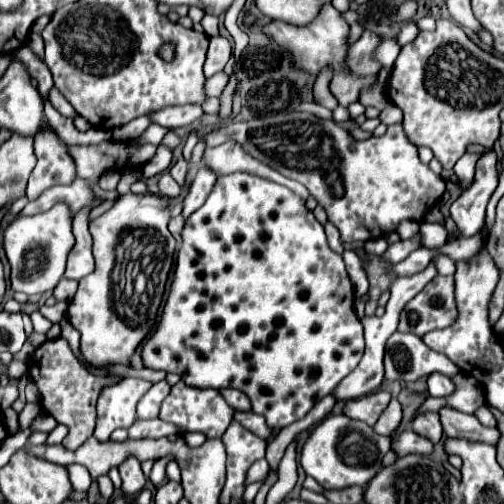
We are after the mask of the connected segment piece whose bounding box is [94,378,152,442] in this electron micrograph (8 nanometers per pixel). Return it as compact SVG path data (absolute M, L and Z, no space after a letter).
M124 378L122 382L104 388L98 398L98 424L94 436L100 442L106 442L114 430L128 430L136 420L138 400L150 388L152 382L142 378Z

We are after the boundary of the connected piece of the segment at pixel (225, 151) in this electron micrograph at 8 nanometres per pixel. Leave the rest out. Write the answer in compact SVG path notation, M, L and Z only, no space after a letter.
M224 142L216 148L206 148L204 152L204 162L208 168L212 168L216 174L232 174L232 172L248 172L260 178L268 178L276 184L282 184L286 188L290 188L294 194L298 194L302 200L308 198L308 190L304 186L300 186L298 182L282 176L280 172L276 172L274 168L262 164L260 160L252 158L248 152L244 152L244 148L240 144L234 142Z

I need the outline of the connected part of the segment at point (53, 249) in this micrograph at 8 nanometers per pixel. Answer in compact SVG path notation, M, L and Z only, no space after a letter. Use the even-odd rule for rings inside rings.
M56 204L44 214L16 216L4 228L4 252L10 262L10 288L14 292L24 292L26 296L54 290L60 278L64 276L66 256L72 250L72 246L72 220L64 204Z

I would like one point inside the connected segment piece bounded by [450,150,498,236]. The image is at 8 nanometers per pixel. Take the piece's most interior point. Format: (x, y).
(468, 212)

